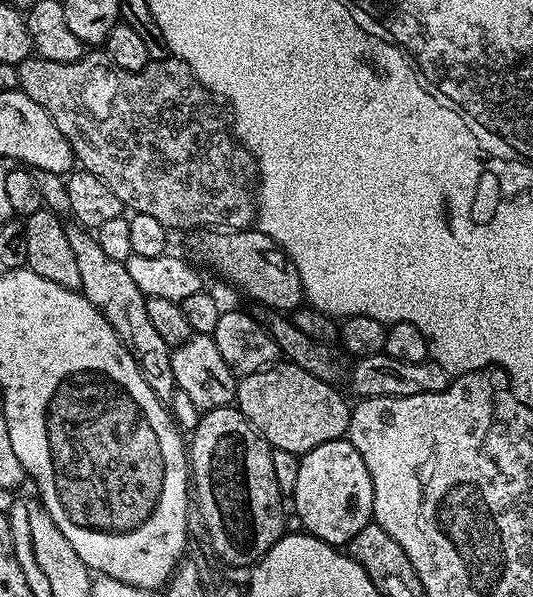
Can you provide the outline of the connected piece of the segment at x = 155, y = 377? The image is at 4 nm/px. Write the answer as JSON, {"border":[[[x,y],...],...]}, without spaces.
{"border":[[[81,225],[67,226],[68,245],[72,245],[72,253],[76,257],[76,266],[80,269],[80,285],[82,294],[106,320],[112,325],[114,332],[120,337],[122,344],[132,353],[144,381],[148,381],[148,389],[156,393],[156,397],[169,401],[175,393],[172,377],[171,347],[160,337],[160,332],[148,318],[147,295],[136,289],[136,281],[128,277],[125,263],[112,261],[104,249],[100,249],[97,238]]]}

